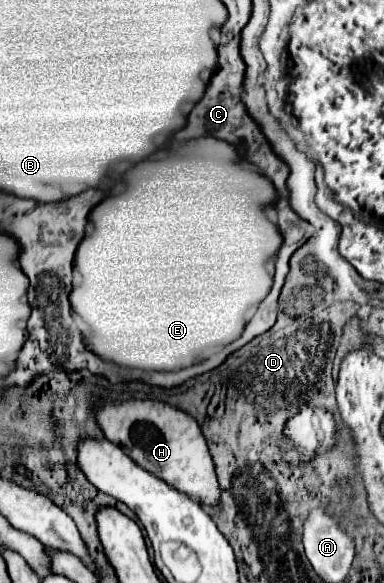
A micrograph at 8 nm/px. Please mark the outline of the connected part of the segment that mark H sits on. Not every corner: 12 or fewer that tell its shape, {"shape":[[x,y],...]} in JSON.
{"shape":[[99,399],[105,439],[197,499],[221,503],[191,415],[163,401]]}

